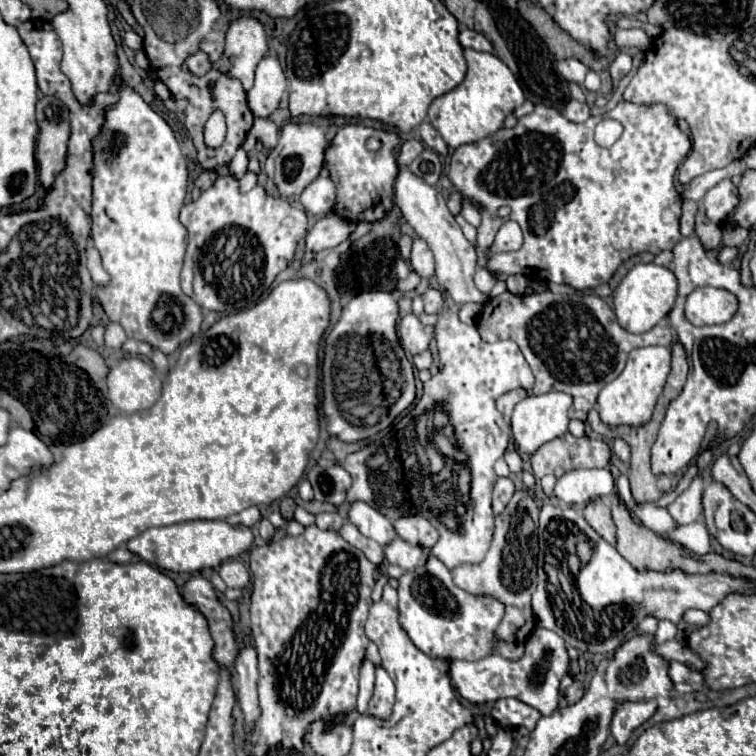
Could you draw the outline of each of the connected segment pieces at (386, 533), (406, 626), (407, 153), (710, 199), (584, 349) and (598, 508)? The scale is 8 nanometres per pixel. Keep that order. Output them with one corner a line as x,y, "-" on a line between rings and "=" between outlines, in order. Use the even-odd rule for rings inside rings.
355,501
349,505
349,521
369,539
377,541
379,545
387,545
387,541
391,541
391,537
397,537
393,523
379,513
377,509
373,509
371,505
363,503
363,501
=
431,555
425,565
399,577
399,623
409,639
429,657
479,661
491,653
517,661
525,655
523,645
495,639
495,627
503,619
503,605
493,597
475,597
455,587
451,571
=
409,139
401,145
401,153
397,157
397,163
399,165
409,165
421,151
423,151
423,143
417,141
417,139
=
729,179
717,183
703,197
703,209
707,219
711,219
713,223
721,223
727,217
727,213
735,207
737,199
739,197
735,193
735,185
=
547,289
535,295
503,293
489,299
483,305
477,331
487,343
499,339
515,341
535,373
533,393
547,393
551,389
569,393
573,397
569,417
581,421
587,419
587,411
595,405
599,391
625,369
633,349
645,345
669,347
673,343
671,329
663,325
655,325
641,335
627,333
599,295
559,295
=
595,499
595,501
587,503
585,519
605,541
609,541
611,545
617,545
617,535
615,535
613,517
611,517
611,507
603,499

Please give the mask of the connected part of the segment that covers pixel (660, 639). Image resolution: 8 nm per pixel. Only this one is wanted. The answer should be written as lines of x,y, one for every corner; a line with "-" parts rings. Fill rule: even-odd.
659,621
657,631
653,633
653,643
663,645
669,639
677,637
677,625
671,625
671,621

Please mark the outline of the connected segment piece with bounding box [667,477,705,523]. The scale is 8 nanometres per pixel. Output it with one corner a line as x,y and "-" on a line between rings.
697,477
691,487
681,493
669,507
667,511
671,513
671,517
677,523
693,523
697,521
697,517
701,517
701,497
703,497
703,481
701,477

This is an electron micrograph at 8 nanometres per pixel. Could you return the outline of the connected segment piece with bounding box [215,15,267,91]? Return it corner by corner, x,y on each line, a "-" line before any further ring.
243,15
229,25
227,45
223,57
215,63
215,69
239,79
249,91
255,77
257,63
267,53
267,33
259,19

